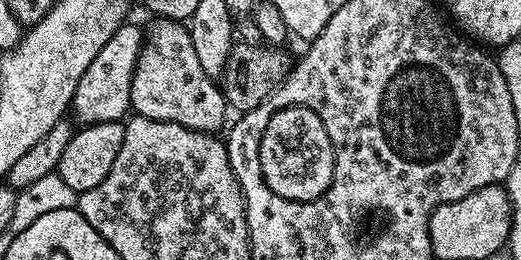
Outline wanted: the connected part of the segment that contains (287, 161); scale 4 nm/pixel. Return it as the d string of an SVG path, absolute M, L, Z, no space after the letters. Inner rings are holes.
M310 108L279 110L270 119L259 145L263 179L277 196L308 202L323 194L334 178L335 157L324 123Z

